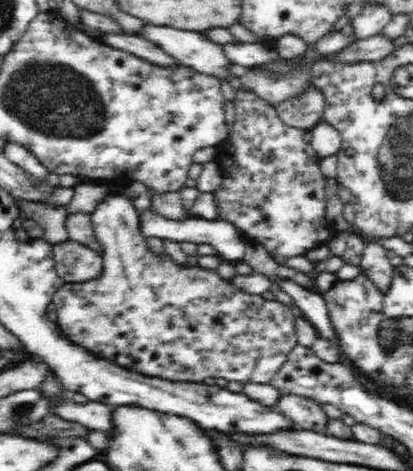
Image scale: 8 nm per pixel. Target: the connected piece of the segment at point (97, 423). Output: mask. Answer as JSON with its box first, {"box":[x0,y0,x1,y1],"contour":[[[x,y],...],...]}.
{"box":[53,398,115,438],"contour":[[[59,398],[54,401],[53,413],[63,419],[81,423],[89,430],[103,432],[108,438],[112,438],[114,427],[112,427],[112,411],[115,406],[108,406],[104,403],[91,401],[81,404],[68,399]]]}

